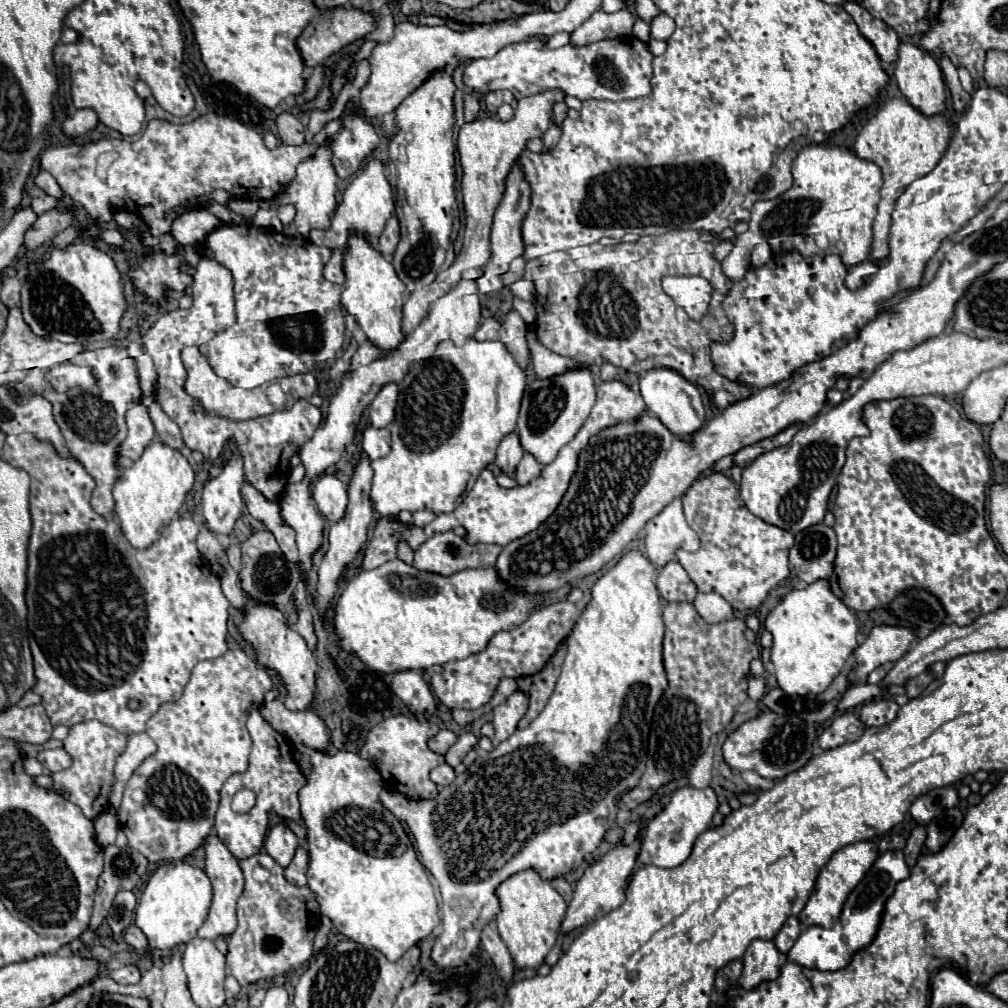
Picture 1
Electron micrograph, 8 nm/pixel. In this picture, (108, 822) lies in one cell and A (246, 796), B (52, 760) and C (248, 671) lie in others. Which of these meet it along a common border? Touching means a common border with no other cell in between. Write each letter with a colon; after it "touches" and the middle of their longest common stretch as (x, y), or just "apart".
A: apart
B: apart
C: touches (117, 820)

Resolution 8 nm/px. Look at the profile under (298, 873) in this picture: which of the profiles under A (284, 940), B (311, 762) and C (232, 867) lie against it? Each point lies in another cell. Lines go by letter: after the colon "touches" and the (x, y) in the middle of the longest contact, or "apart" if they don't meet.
A: touches (291, 882)
B: touches (308, 864)
C: apart

